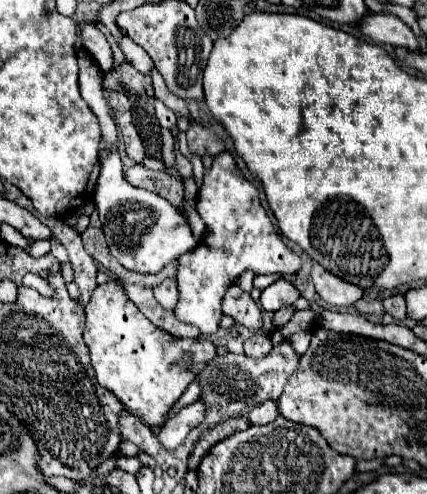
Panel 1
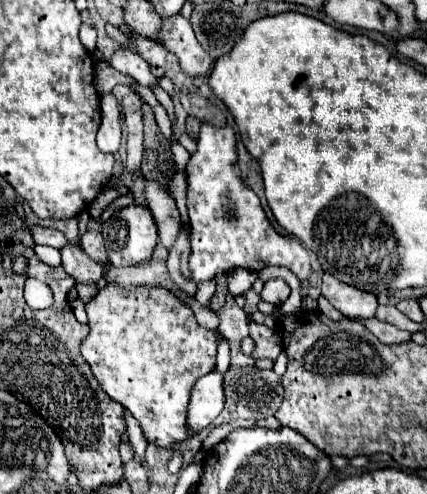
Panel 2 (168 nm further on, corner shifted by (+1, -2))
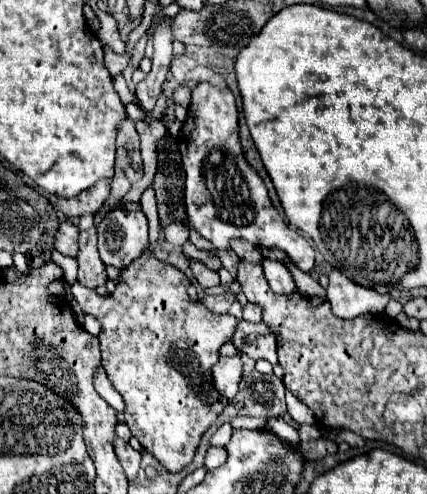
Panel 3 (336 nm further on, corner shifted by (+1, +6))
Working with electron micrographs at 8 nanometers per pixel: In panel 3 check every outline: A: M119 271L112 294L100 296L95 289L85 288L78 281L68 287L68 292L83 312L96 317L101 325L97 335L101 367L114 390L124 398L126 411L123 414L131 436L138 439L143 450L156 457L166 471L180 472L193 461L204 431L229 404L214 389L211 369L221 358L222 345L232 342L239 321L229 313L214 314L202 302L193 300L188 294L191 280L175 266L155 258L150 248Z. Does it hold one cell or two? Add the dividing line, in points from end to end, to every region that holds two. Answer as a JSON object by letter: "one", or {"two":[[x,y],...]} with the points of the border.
{"A":"one"}

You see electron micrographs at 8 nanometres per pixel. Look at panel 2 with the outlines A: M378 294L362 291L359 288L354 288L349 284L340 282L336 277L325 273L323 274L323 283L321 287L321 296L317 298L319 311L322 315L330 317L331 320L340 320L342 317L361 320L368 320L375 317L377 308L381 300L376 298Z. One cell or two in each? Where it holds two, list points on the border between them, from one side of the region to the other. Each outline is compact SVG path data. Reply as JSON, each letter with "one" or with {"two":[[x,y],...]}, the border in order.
{"A":{"two":[[321,295],[332,306],[343,316]]}}

